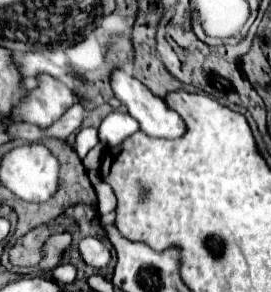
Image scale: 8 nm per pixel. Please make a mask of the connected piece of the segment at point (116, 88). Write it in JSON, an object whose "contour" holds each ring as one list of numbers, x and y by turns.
{"contour":[[125,70,111,72,113,96,127,106,127,112,139,122,141,130,155,138,179,138,185,130,179,114,169,110,161,98,155,98,137,78]]}

